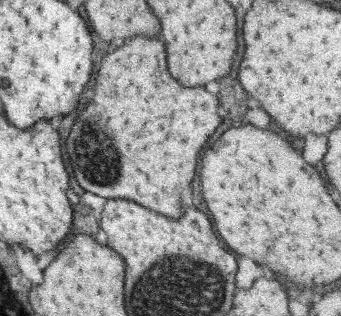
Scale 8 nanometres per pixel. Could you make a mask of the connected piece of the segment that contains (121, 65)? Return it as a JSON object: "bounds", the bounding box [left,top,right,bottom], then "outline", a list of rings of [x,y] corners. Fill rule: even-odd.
{"bounds":[66,36,222,218],"outline":[[[136,36],[130,38],[122,48],[118,48],[116,52],[108,54],[102,60],[102,68],[98,70],[96,76],[96,84],[94,84],[94,96],[92,100],[86,104],[84,112],[76,118],[72,132],[66,141],[66,150],[70,156],[70,164],[74,169],[74,174],[78,180],[78,184],[85,190],[85,192],[92,192],[98,194],[102,198],[126,198],[132,202],[137,202],[145,206],[148,210],[153,210],[162,216],[168,218],[180,218],[182,216],[182,190],[188,188],[194,180],[196,174],[196,166],[198,166],[198,158],[202,152],[202,148],[208,144],[208,138],[216,132],[216,128],[220,126],[222,118],[218,116],[218,98],[214,94],[208,94],[204,88],[184,88],[180,86],[166,70],[166,54],[164,54],[164,44],[146,36]]]}

